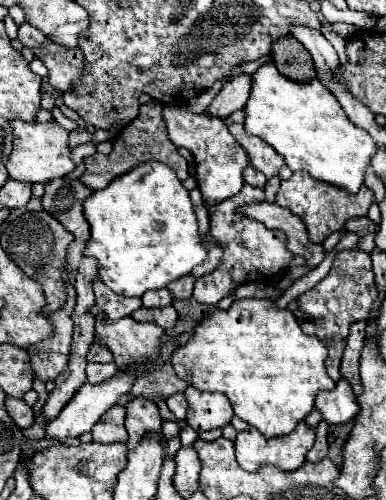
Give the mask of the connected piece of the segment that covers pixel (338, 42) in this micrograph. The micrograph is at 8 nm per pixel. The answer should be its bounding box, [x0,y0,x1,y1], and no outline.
[320,25,347,65]

